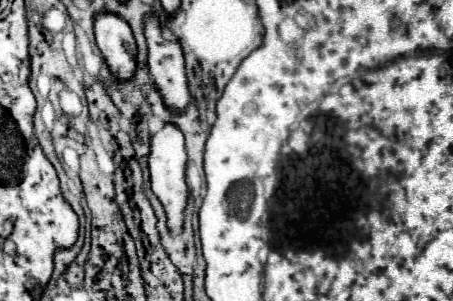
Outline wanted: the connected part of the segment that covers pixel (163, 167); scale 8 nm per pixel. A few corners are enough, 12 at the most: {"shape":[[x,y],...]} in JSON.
{"shape":[[164,124],[150,144],[150,186],[168,230],[180,234],[188,188],[186,146]]}

